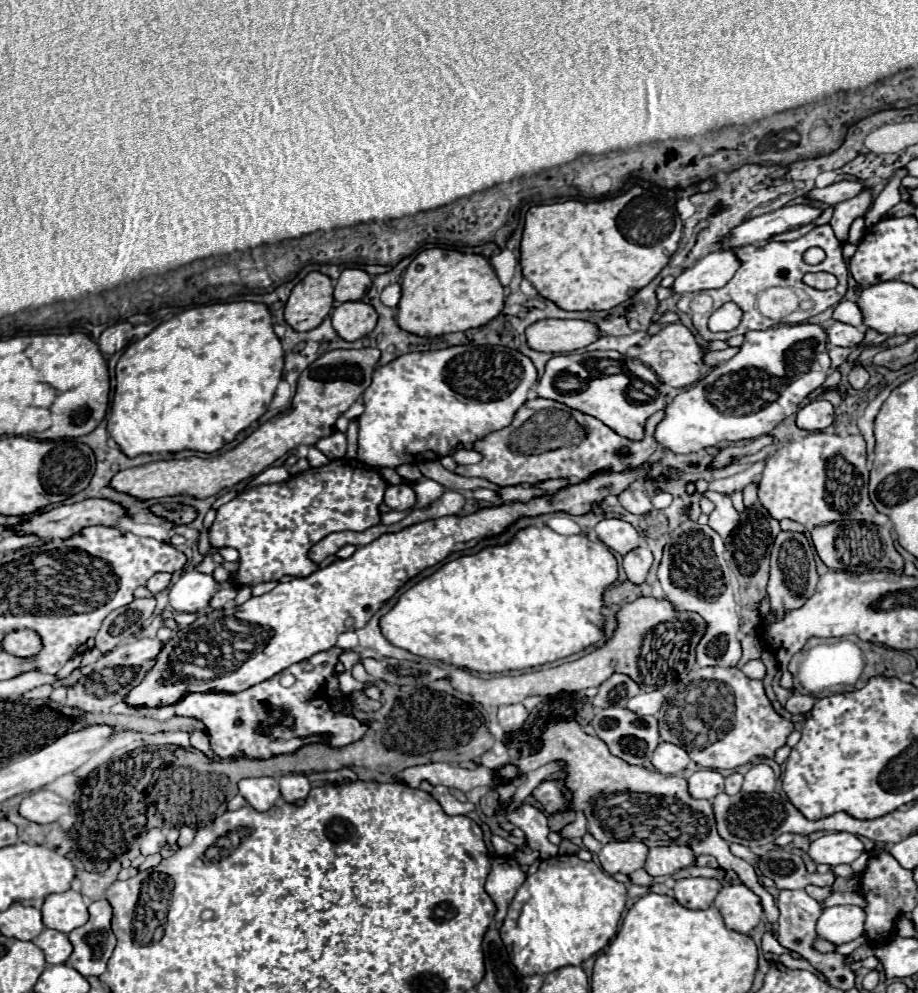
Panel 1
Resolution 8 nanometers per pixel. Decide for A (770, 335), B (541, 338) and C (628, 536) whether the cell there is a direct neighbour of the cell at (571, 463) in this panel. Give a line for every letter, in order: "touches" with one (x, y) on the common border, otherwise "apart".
A: touches (655, 428)
B: apart
C: apart

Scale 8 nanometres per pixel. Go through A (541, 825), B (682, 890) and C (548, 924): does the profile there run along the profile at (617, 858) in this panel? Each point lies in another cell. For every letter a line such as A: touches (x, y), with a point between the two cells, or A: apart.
A: apart
B: apart
C: touches (603, 868)

